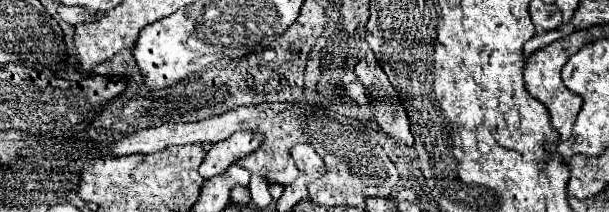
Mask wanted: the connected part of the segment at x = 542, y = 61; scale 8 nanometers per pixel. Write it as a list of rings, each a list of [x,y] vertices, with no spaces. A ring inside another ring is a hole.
[[[547,46],[539,49],[539,51],[535,51],[535,53],[531,53],[531,55],[527,57],[527,63],[525,63],[525,87],[527,87],[527,91],[529,91],[533,97],[537,97],[541,103],[545,103],[545,107],[547,107],[549,113],[551,113],[551,123],[553,123],[553,127],[559,131],[561,139],[565,141],[565,139],[571,137],[571,129],[573,129],[573,125],[575,125],[577,113],[579,113],[581,105],[583,105],[583,99],[581,99],[577,93],[573,93],[573,91],[569,91],[569,89],[565,87],[561,79],[562,68],[563,67],[561,67],[561,69],[559,69],[559,67],[549,67],[549,47]]]

